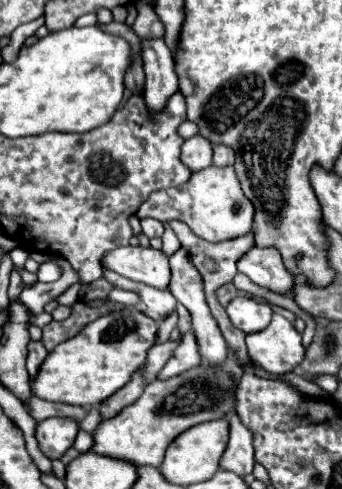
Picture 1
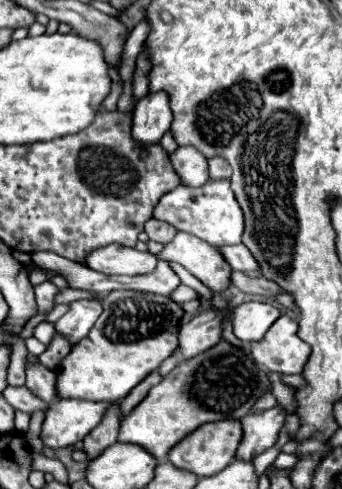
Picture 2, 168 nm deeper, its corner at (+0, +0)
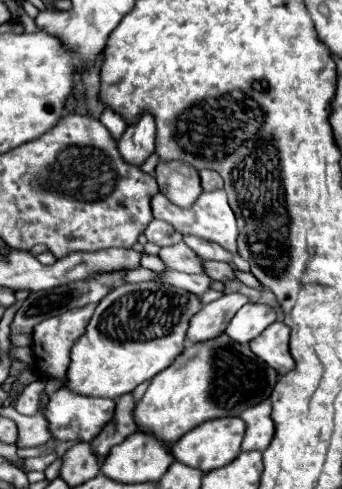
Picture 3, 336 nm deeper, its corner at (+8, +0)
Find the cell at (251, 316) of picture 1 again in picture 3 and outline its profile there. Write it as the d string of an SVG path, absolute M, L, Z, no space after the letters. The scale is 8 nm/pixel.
M264 304L242 306L226 328L226 334L240 344L248 344L260 336L272 322L276 322L276 312Z

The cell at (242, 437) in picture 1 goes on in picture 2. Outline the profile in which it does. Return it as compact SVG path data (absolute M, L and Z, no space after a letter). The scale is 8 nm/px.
M272 408L268 412L244 416L240 420L244 434L238 444L236 458L244 462L252 462L258 454L274 446L284 420L286 420L284 408Z

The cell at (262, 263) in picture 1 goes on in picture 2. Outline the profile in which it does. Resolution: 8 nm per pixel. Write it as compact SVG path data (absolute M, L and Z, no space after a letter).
M244 244L220 248L220 252L224 254L224 258L232 266L232 270L238 270L238 272L260 272L258 262L248 252L248 248L244 248Z

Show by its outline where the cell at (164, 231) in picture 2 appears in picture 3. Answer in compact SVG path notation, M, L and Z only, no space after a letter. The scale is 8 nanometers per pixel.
M152 220L144 234L148 242L154 242L158 246L172 246L182 240L182 234L178 234L168 222L162 222L162 220Z

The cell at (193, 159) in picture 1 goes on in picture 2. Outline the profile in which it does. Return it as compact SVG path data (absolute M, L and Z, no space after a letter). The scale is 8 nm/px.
M180 146L170 154L174 170L180 174L182 184L200 186L208 182L208 160L192 146Z

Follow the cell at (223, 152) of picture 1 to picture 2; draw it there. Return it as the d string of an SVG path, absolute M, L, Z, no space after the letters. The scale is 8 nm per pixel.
M222 156L210 158L208 166L210 166L210 178L230 178L230 174L232 174L230 164Z

